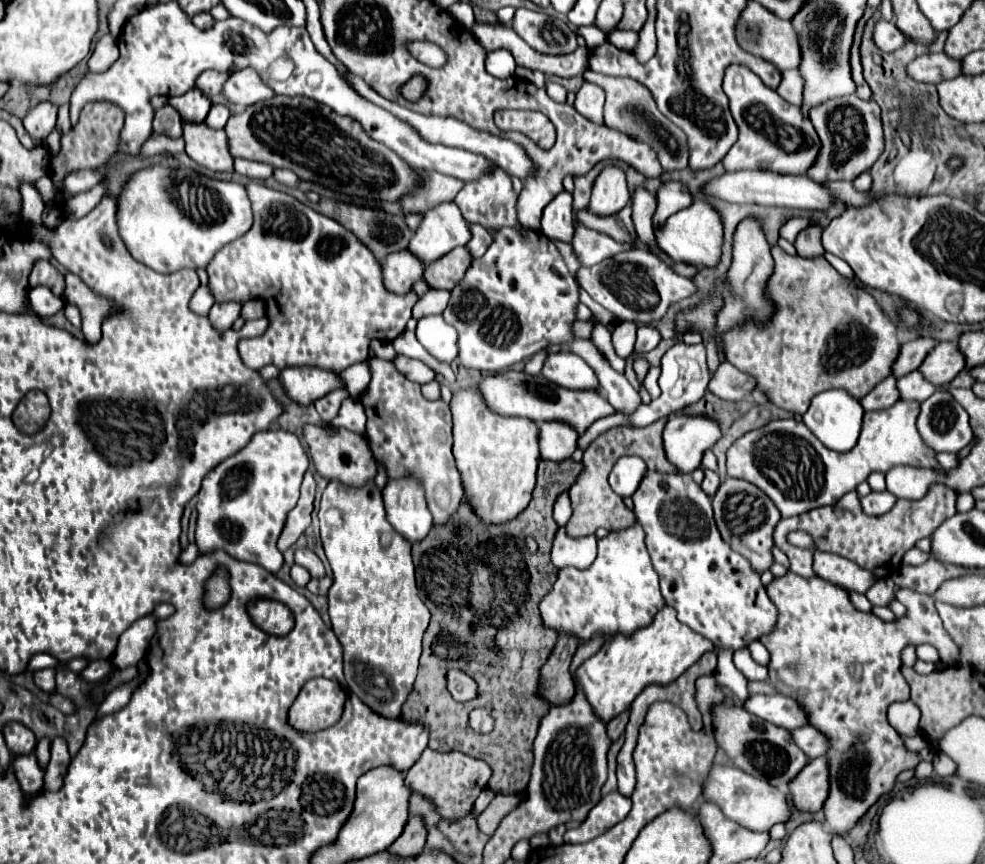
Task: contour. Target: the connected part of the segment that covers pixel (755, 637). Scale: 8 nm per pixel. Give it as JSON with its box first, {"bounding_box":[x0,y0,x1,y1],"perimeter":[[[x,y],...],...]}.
{"bounding_box":[633,471,777,651],"perimeter":[[[647,471],[637,491],[633,493],[633,503],[637,521],[641,523],[647,535],[645,543],[653,559],[653,567],[661,579],[661,593],[667,605],[671,605],[677,611],[677,617],[687,627],[709,639],[715,645],[715,649],[731,651],[747,649],[753,641],[759,641],[763,635],[775,629],[777,607],[769,601],[759,573],[743,555],[733,551],[731,545],[723,541],[713,519],[711,499],[703,493],[703,489],[693,481],[691,475]]]}

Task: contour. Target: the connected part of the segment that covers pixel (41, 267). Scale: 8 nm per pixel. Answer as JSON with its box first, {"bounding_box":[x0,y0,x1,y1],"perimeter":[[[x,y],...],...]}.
{"bounding_box":[29,259,65,295],"perimeter":[[[45,259],[35,263],[35,267],[33,267],[31,275],[29,275],[29,285],[31,287],[37,287],[37,285],[49,287],[53,291],[53,295],[63,295],[63,289],[65,289],[63,275]]]}

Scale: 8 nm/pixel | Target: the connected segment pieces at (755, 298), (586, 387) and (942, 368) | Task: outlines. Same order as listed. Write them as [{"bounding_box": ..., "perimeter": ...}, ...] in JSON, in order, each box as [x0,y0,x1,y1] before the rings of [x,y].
[{"bounding_box":[715,215,773,349],"perimeter":[[[755,215],[745,217],[737,229],[735,229],[735,237],[733,237],[733,263],[727,271],[727,279],[731,283],[733,295],[735,297],[727,297],[727,305],[725,311],[719,313],[717,319],[717,337],[715,341],[719,343],[719,349],[723,349],[719,335],[729,331],[733,325],[737,325],[741,319],[755,319],[755,321],[765,321],[771,315],[771,303],[765,299],[765,281],[769,277],[769,273],[773,271],[773,257],[771,257],[771,245],[767,243],[767,237],[763,233],[763,225]]]},{"bounding_box":[543,351,599,391],"perimeter":[[[569,351],[551,353],[545,359],[543,375],[559,387],[577,391],[599,391],[599,381],[593,369],[581,361],[579,355]]]},{"bounding_box":[917,341,965,387],"perimeter":[[[941,341],[927,353],[925,361],[917,371],[921,371],[921,375],[935,387],[941,387],[947,385],[963,367],[965,359],[959,353],[958,343]]]}]

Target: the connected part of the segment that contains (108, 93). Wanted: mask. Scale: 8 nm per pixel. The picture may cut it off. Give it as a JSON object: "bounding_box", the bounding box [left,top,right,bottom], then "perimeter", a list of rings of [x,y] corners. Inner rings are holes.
{"bounding_box":[69,1,495,181],"perimeter":[[[169,1],[169,3],[161,3],[161,5],[149,7],[133,15],[125,23],[125,29],[121,31],[121,35],[117,37],[117,47],[121,55],[105,73],[87,73],[79,81],[79,85],[75,87],[71,95],[69,113],[71,113],[71,123],[75,125],[79,119],[79,111],[89,101],[113,101],[121,105],[121,109],[125,111],[125,125],[119,133],[117,149],[125,155],[137,155],[137,149],[141,149],[143,141],[151,133],[153,109],[149,105],[149,99],[153,95],[173,97],[173,95],[187,93],[189,89],[193,89],[197,75],[201,75],[207,69],[229,73],[241,67],[253,67],[265,81],[269,81],[267,67],[275,61],[287,59],[293,63],[293,71],[287,77],[287,81],[273,79],[273,85],[267,83],[277,95],[311,97],[315,101],[321,101],[323,105],[329,105],[333,111],[341,115],[353,117],[365,127],[369,137],[393,149],[401,159],[413,165],[413,169],[439,171],[439,173],[447,173],[451,177],[463,179],[463,181],[475,181],[495,171],[493,161],[489,161],[487,157],[465,151],[465,149],[457,149],[457,147],[433,145],[425,141],[417,133],[417,129],[413,129],[409,123],[393,117],[385,109],[359,97],[341,79],[337,69],[315,49],[305,27],[283,25],[283,27],[275,27],[269,35],[265,35],[257,27],[237,17],[229,17],[223,21],[215,21],[211,29],[201,31],[189,21],[189,17],[181,11],[177,1]]]}

